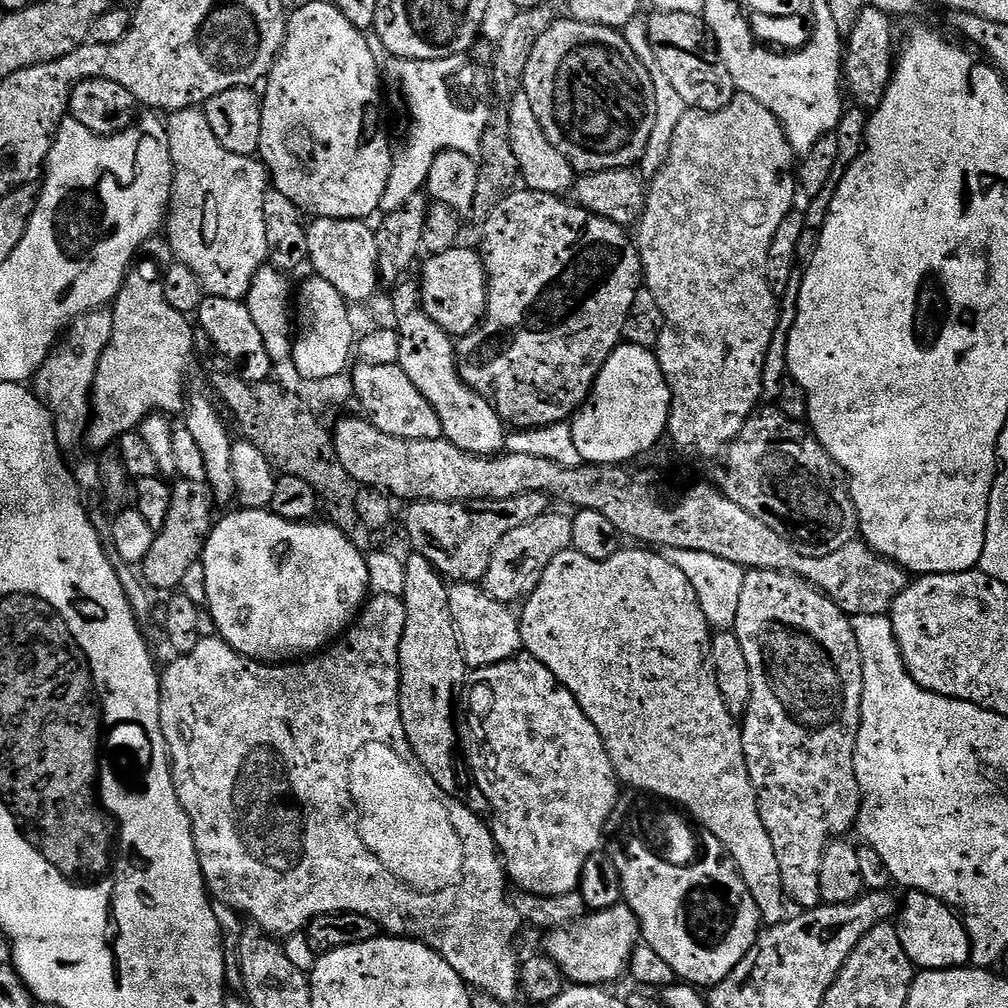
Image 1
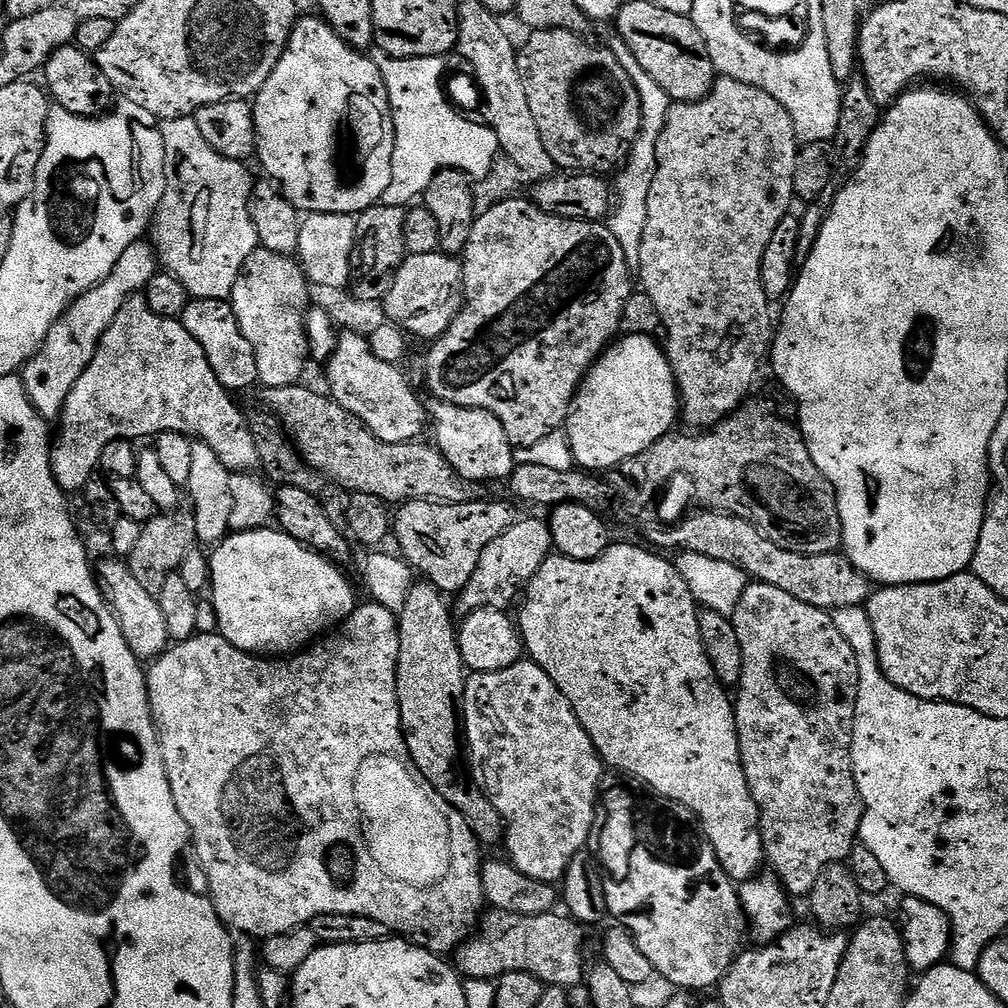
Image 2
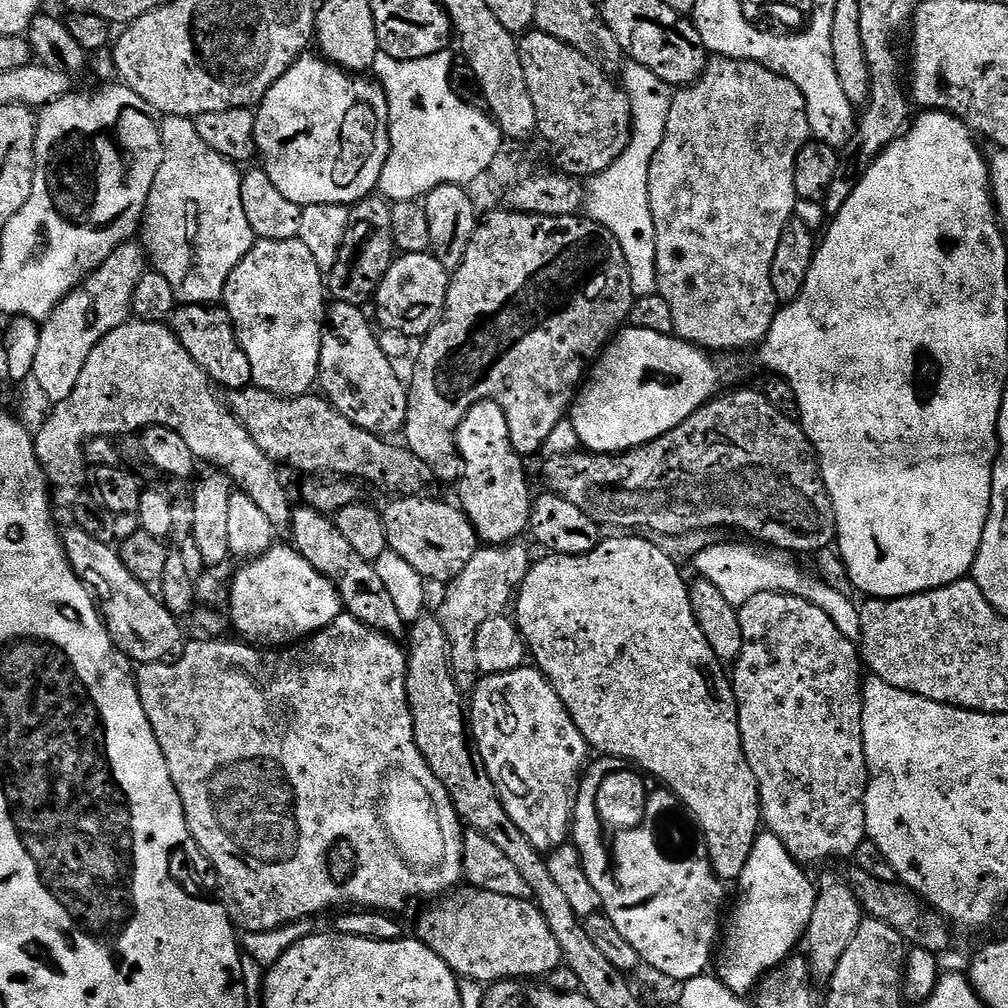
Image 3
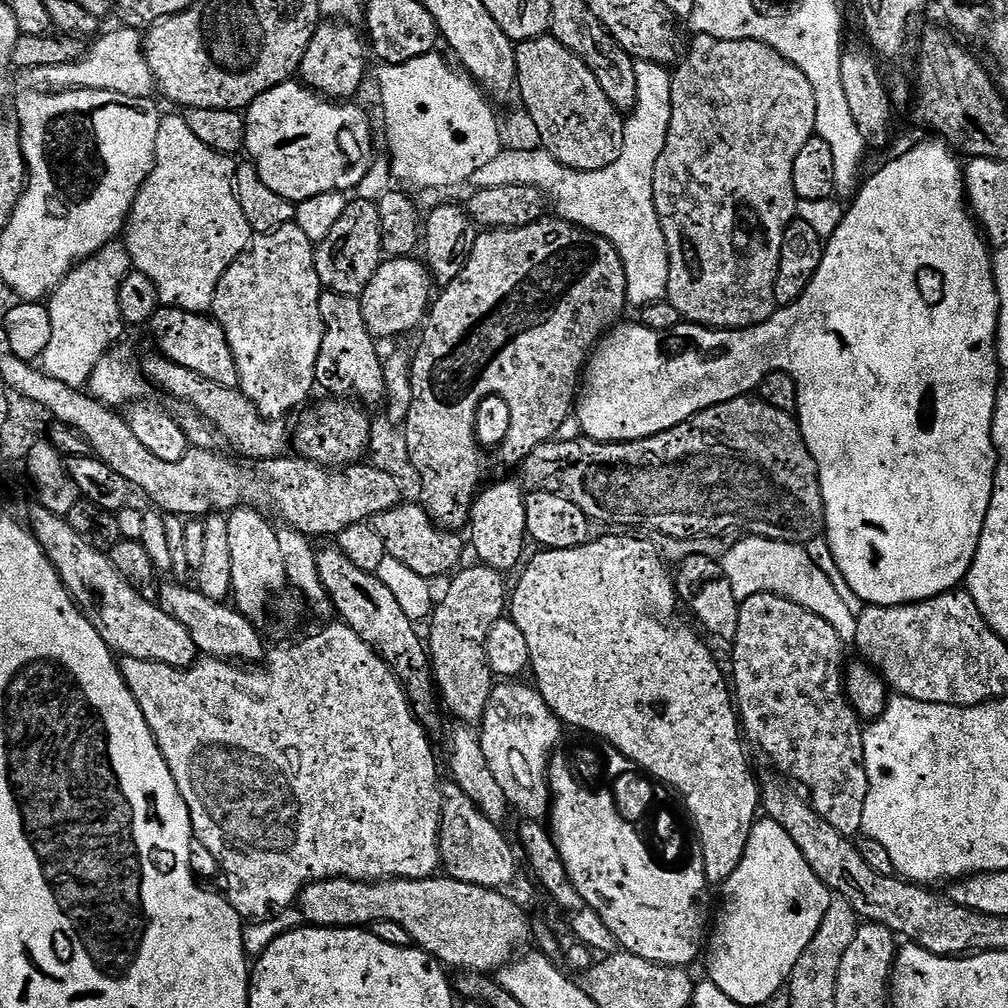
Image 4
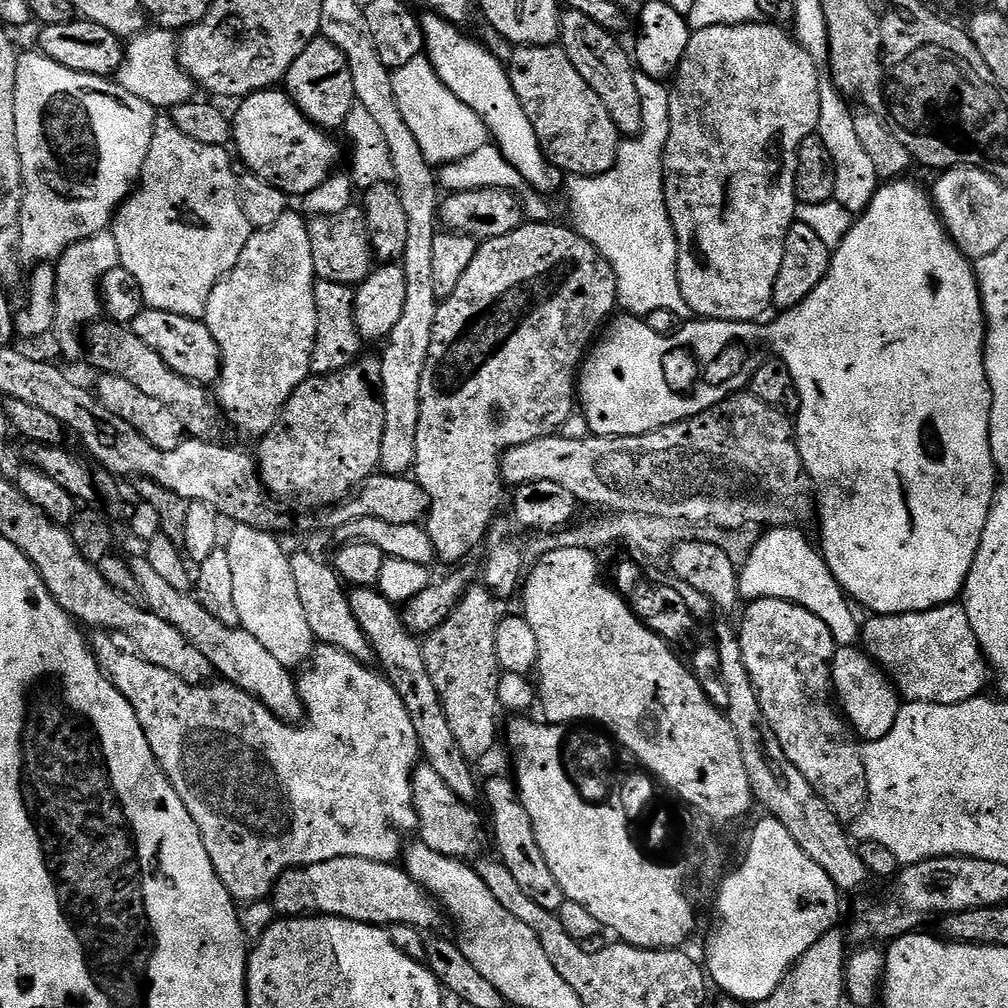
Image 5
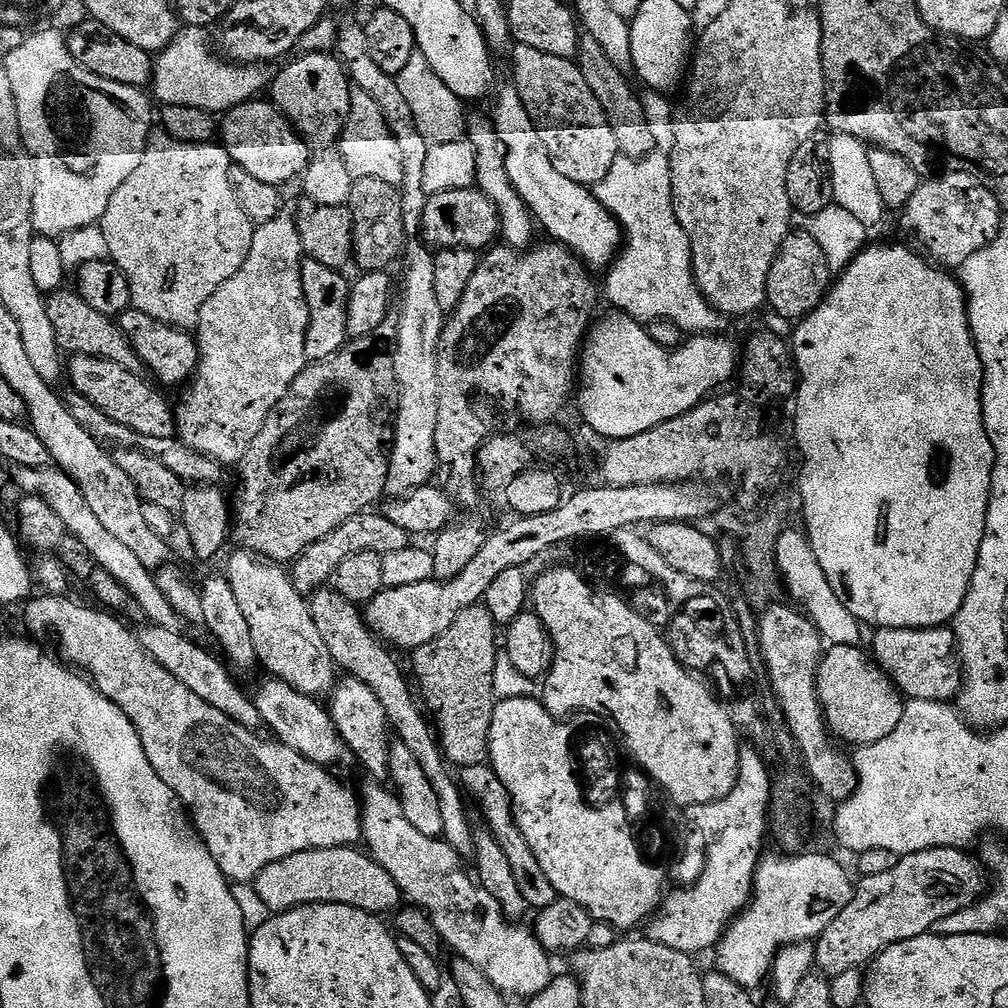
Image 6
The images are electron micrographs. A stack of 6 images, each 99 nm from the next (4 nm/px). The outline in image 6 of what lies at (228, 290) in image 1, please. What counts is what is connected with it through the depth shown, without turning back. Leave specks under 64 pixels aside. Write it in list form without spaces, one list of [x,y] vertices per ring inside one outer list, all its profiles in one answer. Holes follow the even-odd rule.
[[[159,135],[149,139],[138,170],[118,186],[98,227],[106,234],[112,263],[126,274],[132,307],[142,310],[142,314],[150,314],[150,318],[158,318],[158,322],[192,330],[200,320],[200,311],[210,294],[242,270],[242,262],[246,262],[246,254],[250,254],[254,226],[250,218],[242,214],[238,198],[234,198],[234,186],[230,186],[234,165],[224,147],[216,142],[179,144],[173,136]]]

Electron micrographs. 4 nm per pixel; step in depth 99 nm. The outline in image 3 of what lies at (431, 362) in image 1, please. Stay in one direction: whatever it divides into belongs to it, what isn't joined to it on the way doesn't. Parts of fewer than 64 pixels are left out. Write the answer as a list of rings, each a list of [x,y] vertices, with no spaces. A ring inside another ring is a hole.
[[[485,402],[475,404],[462,418],[456,431],[456,450],[459,463],[464,463],[464,481],[460,484],[459,507],[468,515],[477,537],[485,545],[503,546],[521,539],[529,531],[532,522],[534,492],[528,489],[528,472],[524,469],[525,457],[519,456],[512,445],[510,422],[502,406]]]

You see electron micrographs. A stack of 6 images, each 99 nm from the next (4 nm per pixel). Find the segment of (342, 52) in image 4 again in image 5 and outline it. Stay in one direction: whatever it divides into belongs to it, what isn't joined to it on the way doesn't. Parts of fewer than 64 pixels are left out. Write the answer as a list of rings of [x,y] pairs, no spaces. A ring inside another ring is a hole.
[[[317,38],[294,58],[294,66],[284,76],[282,81],[288,96],[302,110],[308,121],[325,130],[343,129],[350,110],[356,104],[354,94],[354,78],[350,76],[350,62],[346,62],[346,54],[334,46],[334,42]]]

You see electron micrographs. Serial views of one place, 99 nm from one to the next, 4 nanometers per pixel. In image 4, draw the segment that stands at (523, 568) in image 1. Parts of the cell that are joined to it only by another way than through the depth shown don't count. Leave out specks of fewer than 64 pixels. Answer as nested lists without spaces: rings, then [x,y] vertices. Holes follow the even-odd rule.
[[[479,562],[473,565],[473,568],[461,567],[447,581],[448,589],[441,600],[439,597],[431,614],[432,629],[428,636],[426,632],[428,659],[432,661],[439,699],[464,726],[479,725],[486,714],[486,702],[490,702],[494,687],[494,677],[486,658],[486,638],[490,626],[505,615],[506,601],[510,596],[509,589],[504,589],[502,573]]]

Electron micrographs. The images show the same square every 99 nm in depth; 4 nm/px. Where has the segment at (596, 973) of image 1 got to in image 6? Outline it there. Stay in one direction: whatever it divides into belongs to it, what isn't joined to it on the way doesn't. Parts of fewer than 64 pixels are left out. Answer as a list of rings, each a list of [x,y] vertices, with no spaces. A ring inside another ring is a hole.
[[[356,846],[306,850],[290,854],[290,858],[282,858],[282,862],[270,862],[255,878],[258,897],[272,914],[289,912],[307,904],[341,904],[373,914],[395,913],[402,904],[400,888],[378,861],[367,851],[360,850]]]

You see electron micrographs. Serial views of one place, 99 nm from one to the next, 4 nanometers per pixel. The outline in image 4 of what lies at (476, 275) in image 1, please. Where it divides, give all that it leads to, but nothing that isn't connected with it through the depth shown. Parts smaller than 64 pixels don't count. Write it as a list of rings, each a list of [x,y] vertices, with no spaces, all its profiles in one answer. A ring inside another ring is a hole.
[[[388,258],[380,263],[374,278],[364,287],[359,302],[362,306],[362,318],[366,318],[366,326],[373,338],[380,336],[400,336],[403,332],[412,332],[425,323],[430,311],[430,305],[434,299],[434,281],[425,265],[416,258]]]

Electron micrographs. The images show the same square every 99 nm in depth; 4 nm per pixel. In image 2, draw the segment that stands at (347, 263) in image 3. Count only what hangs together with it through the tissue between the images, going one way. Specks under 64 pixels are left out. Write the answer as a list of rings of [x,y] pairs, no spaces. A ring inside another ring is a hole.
[[[382,202],[359,213],[356,221],[358,251],[354,257],[354,295],[358,299],[383,301],[390,290],[396,272],[409,255],[406,244],[407,211],[398,206],[386,206]]]

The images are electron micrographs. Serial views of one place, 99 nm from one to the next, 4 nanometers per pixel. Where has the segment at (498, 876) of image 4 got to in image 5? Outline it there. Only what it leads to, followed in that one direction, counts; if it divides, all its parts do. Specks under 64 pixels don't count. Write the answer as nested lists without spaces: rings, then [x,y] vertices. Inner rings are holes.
[[[417,763],[412,772],[412,804],[416,807],[418,840],[438,854],[452,856],[456,860],[467,861],[481,855],[480,816],[475,807],[463,804],[454,790],[442,782],[434,766]]]

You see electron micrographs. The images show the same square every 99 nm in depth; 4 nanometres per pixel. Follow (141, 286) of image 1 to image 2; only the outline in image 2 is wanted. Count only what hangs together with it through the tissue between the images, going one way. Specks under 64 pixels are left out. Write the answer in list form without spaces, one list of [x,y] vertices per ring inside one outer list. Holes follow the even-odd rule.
[[[143,295],[131,296],[118,310],[118,318],[102,336],[102,342],[82,378],[74,384],[70,398],[64,403],[58,421],[60,433],[55,433],[52,446],[52,469],[65,493],[83,493],[87,484],[93,483],[95,472],[100,468],[106,446],[115,440],[140,442],[143,436],[155,438],[163,432],[173,432],[206,444],[234,474],[252,474],[261,467],[258,446],[251,434],[249,417],[235,404],[233,393],[218,382],[218,374],[210,370],[206,350],[198,346],[194,334],[186,330],[179,319],[171,320],[158,314],[148,305]]]

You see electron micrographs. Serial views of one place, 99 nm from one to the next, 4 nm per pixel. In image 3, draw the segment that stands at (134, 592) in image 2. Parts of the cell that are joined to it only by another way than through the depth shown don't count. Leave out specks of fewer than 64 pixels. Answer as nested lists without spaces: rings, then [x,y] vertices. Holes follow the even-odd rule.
[[[75,526],[65,527],[62,539],[66,558],[77,578],[92,591],[113,645],[137,665],[167,661],[181,647],[181,621],[166,610],[159,595],[146,590],[146,586],[142,586],[142,582],[138,582],[138,578],[126,570],[119,551],[113,545],[98,542],[98,538],[90,538],[86,530]]]

